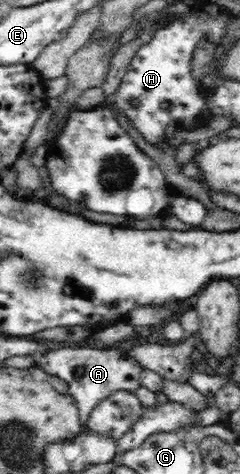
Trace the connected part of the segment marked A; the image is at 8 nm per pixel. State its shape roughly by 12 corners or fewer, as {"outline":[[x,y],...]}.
{"outline":[[63,348],[35,365],[68,383],[80,423],[143,367],[118,348]]}

